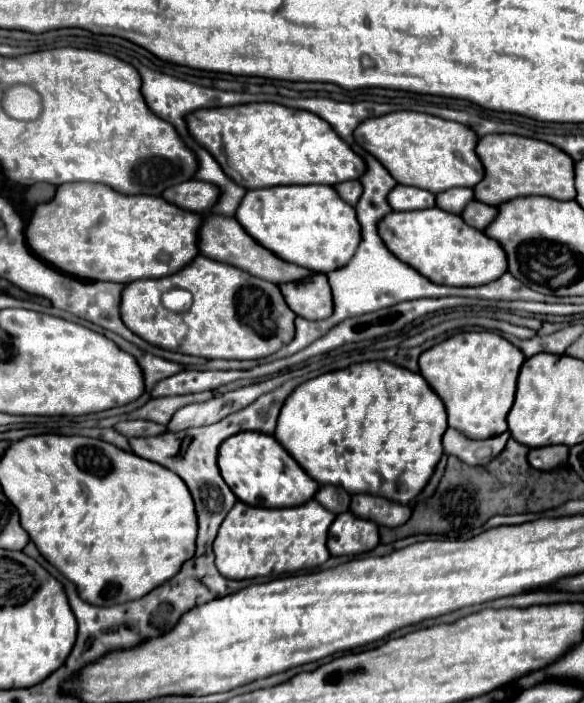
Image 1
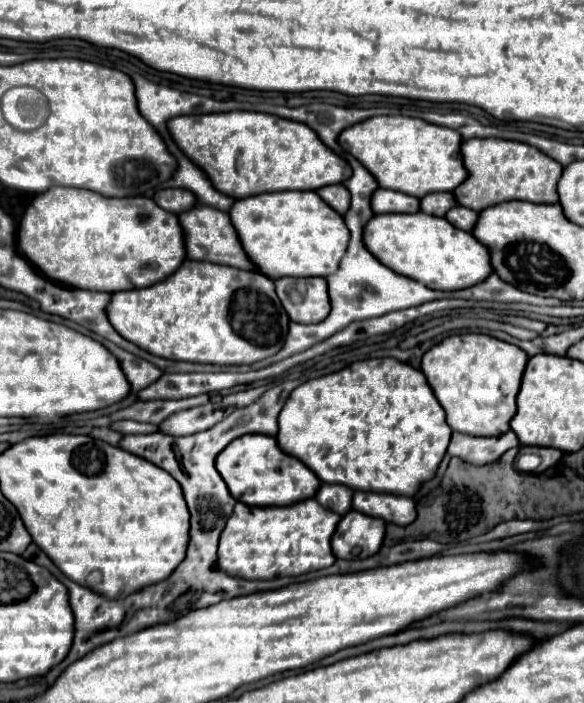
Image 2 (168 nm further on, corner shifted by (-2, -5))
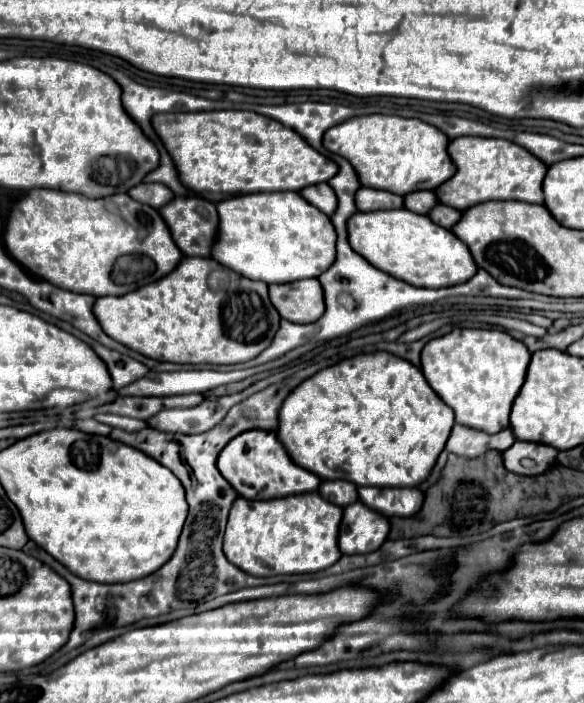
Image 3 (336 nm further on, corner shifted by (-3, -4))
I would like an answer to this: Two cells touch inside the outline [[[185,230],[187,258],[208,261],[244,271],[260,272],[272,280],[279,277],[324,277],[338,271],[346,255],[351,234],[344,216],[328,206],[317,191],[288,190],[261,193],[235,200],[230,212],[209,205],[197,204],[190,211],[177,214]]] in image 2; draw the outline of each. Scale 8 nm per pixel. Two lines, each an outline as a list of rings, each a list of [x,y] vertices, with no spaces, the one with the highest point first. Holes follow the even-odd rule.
[[[288,190],[238,199],[228,215],[258,272],[272,280],[333,275],[351,239],[344,216],[330,208],[317,191]]]
[[[197,204],[190,211],[177,214],[181,227],[185,230],[185,246],[187,258],[195,261],[208,261],[218,265],[226,265],[244,271],[258,272],[257,264],[246,254],[245,247],[238,237],[228,212],[222,212],[209,205]]]

